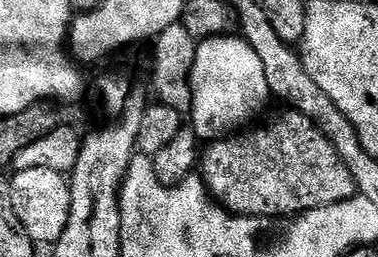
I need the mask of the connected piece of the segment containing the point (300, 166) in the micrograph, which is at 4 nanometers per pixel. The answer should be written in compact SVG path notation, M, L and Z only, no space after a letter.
M283 111L274 121L258 129L246 128L236 135L221 138L204 146L199 157L199 176L218 205L238 217L285 217L305 213L315 207L341 205L358 196L355 179L347 169L339 152L317 129L315 123L296 111Z

